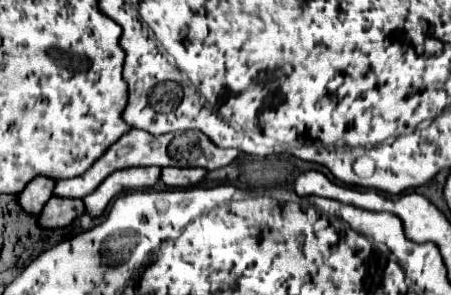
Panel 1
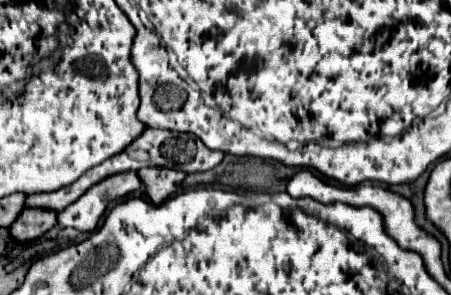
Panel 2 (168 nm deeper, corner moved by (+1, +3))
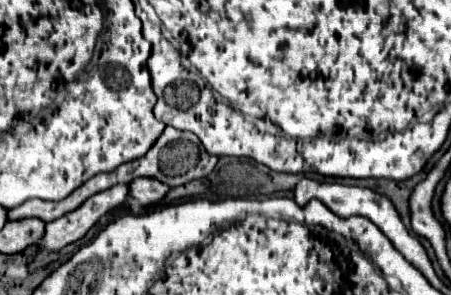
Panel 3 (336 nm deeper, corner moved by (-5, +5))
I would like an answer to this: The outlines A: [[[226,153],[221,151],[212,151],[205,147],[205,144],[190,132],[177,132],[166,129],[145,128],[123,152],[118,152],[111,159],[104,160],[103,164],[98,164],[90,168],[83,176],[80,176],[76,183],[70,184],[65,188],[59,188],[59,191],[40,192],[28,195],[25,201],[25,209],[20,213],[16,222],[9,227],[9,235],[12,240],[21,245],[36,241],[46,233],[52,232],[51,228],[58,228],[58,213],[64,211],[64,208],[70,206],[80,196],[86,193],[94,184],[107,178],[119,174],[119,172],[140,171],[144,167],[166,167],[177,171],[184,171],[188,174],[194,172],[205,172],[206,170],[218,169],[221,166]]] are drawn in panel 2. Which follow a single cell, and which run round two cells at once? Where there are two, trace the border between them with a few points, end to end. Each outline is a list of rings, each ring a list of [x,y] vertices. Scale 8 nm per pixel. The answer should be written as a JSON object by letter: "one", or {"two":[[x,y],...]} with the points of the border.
{"A":{"two":[[25,207],[43,207],[46,210],[54,210],[57,213]]}}

